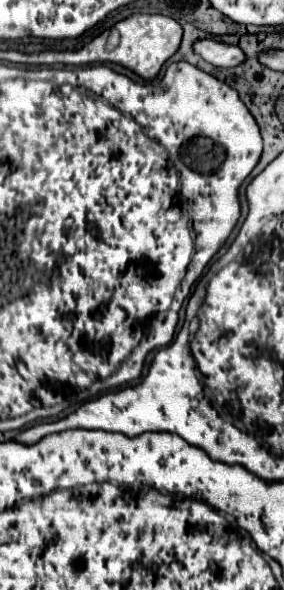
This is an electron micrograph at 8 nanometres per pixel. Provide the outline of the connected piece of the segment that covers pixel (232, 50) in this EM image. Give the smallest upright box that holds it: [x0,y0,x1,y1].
[192,39,246,67]

